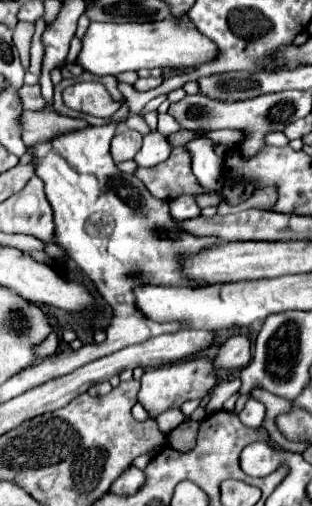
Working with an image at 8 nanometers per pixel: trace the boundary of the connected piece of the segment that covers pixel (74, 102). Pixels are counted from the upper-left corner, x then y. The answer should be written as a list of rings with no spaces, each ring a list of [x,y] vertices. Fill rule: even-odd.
[[[78,82],[63,91],[64,103],[76,111],[110,119],[118,109],[120,101],[112,101],[106,88],[99,82]]]

